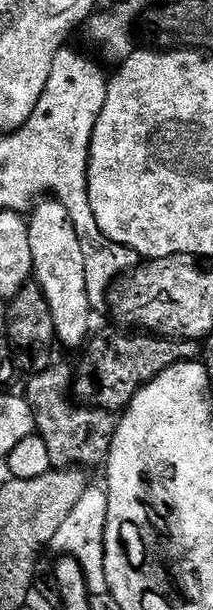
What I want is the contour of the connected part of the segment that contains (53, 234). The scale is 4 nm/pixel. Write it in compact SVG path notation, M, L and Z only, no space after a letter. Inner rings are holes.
M53 197L41 200L29 212L28 241L32 244L33 282L48 297L48 309L52 309L52 325L56 325L56 340L66 347L81 348L91 338L90 298L86 284L86 258L76 225L64 209L64 205Z

